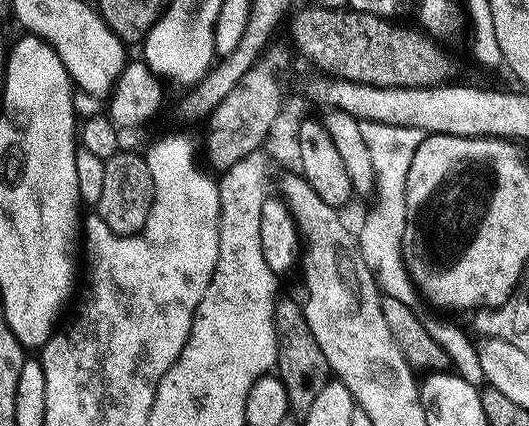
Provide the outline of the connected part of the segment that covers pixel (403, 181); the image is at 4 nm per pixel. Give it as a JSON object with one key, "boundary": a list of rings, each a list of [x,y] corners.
{"boundary":[[[364,122],[361,125],[361,136],[365,136],[365,144],[369,144],[369,152],[373,156],[377,200],[373,212],[368,216],[361,232],[359,231],[357,241],[362,258],[369,265],[375,281],[379,283],[380,291],[386,297],[399,300],[401,304],[414,309],[421,296],[405,265],[403,240],[407,227],[409,168],[413,168],[413,156],[417,156],[417,148],[421,148],[425,134],[412,126]]]}

